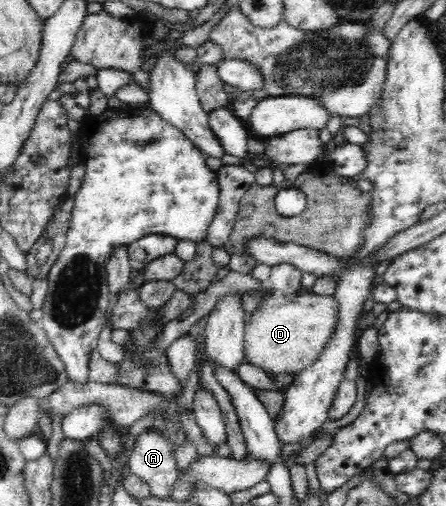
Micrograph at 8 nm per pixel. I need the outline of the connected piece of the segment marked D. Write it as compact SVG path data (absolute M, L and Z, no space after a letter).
M304 291L301 294L283 295L272 292L269 298L250 315L247 315L244 329L244 361L265 372L298 374L308 365L313 365L325 349L326 342L333 337L338 319L338 305L332 296L321 296Z

